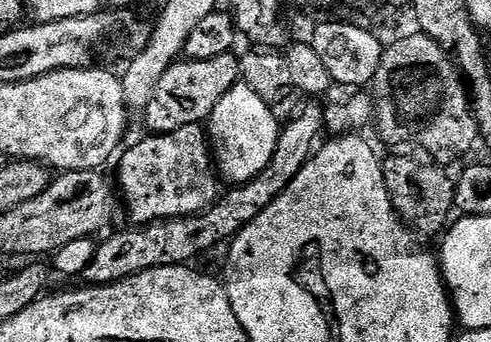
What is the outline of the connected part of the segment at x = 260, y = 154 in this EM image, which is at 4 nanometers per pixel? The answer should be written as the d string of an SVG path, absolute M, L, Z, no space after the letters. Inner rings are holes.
M243 81L235 83L230 93L226 93L226 97L214 105L206 123L206 135L210 140L215 170L223 182L225 179L228 185L248 183L270 165L270 157L274 157L274 149L282 130L281 120L276 120L276 114Z

